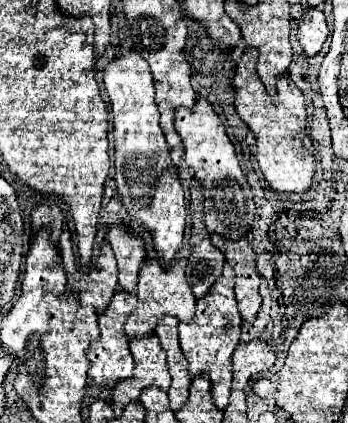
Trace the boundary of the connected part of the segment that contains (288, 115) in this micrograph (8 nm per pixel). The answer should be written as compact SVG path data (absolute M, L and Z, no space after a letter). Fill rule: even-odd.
M247 45L235 67L235 109L247 127L251 127L257 145L256 158L271 189L301 195L311 185L323 147L315 145L307 135L307 107L303 95L297 93L297 85L284 74L278 79L277 97L269 97L255 69L257 57L257 49Z

